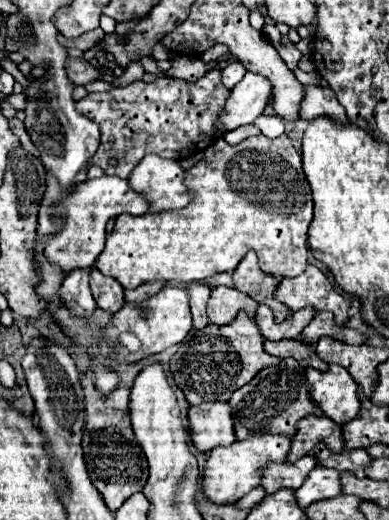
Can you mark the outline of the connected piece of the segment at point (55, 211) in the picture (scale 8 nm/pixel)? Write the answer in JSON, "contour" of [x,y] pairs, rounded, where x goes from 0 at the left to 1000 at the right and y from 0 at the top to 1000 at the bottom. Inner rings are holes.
{"contour":[[[121,338],[121,365],[100,404],[100,438],[95,450],[136,446],[141,458],[121,465],[116,488],[131,504],[162,512],[162,519],[188,519],[193,512],[234,512],[244,496],[260,488],[270,473],[270,435],[285,419],[306,412],[362,415],[388,400],[383,385],[347,369],[332,358],[332,346],[301,338],[260,338],[244,346],[219,346],[193,358],[193,373],[183,381],[152,381],[152,362],[141,358],[141,342]]]}

